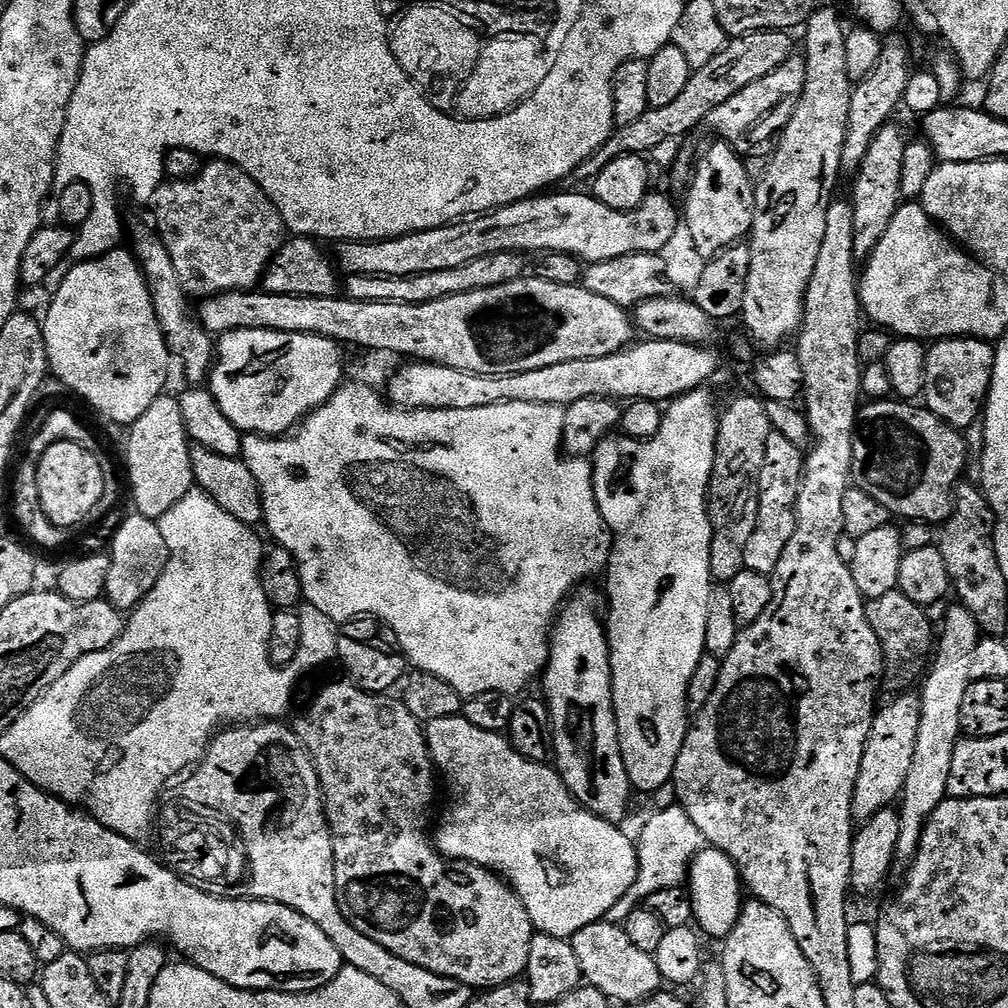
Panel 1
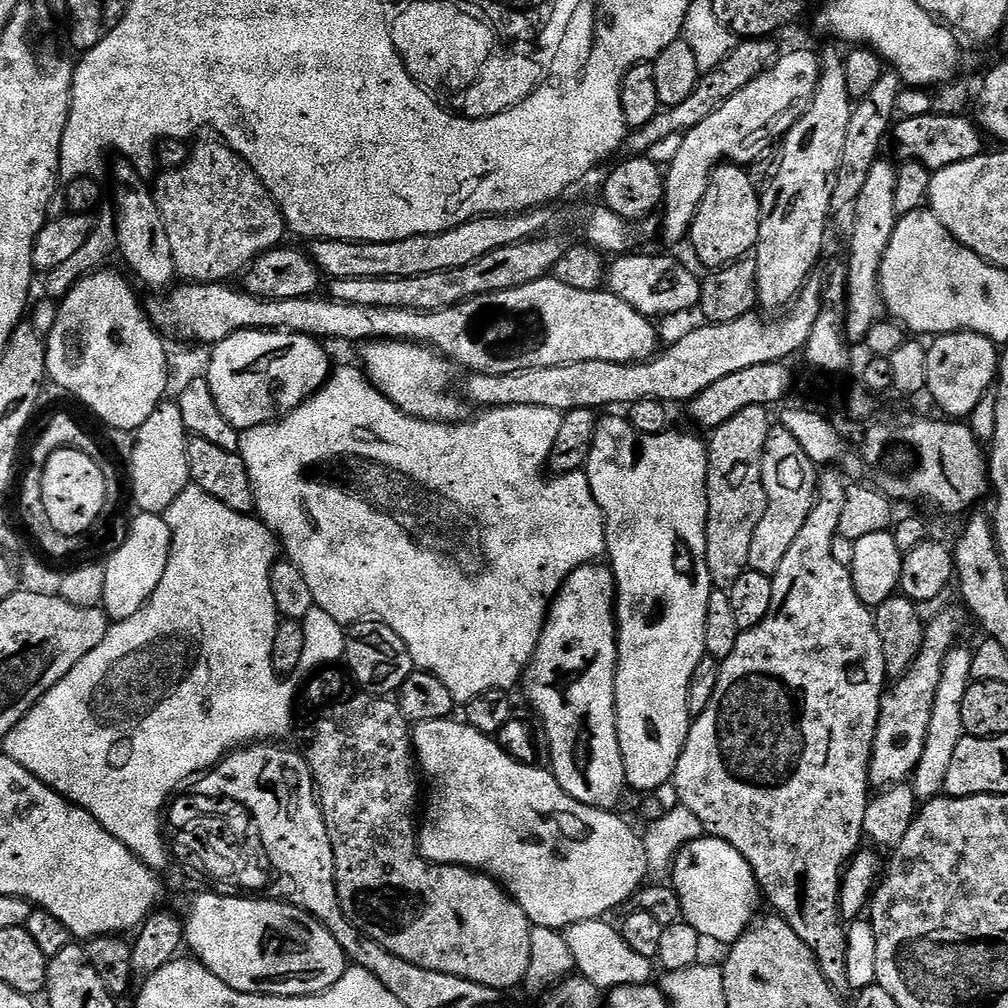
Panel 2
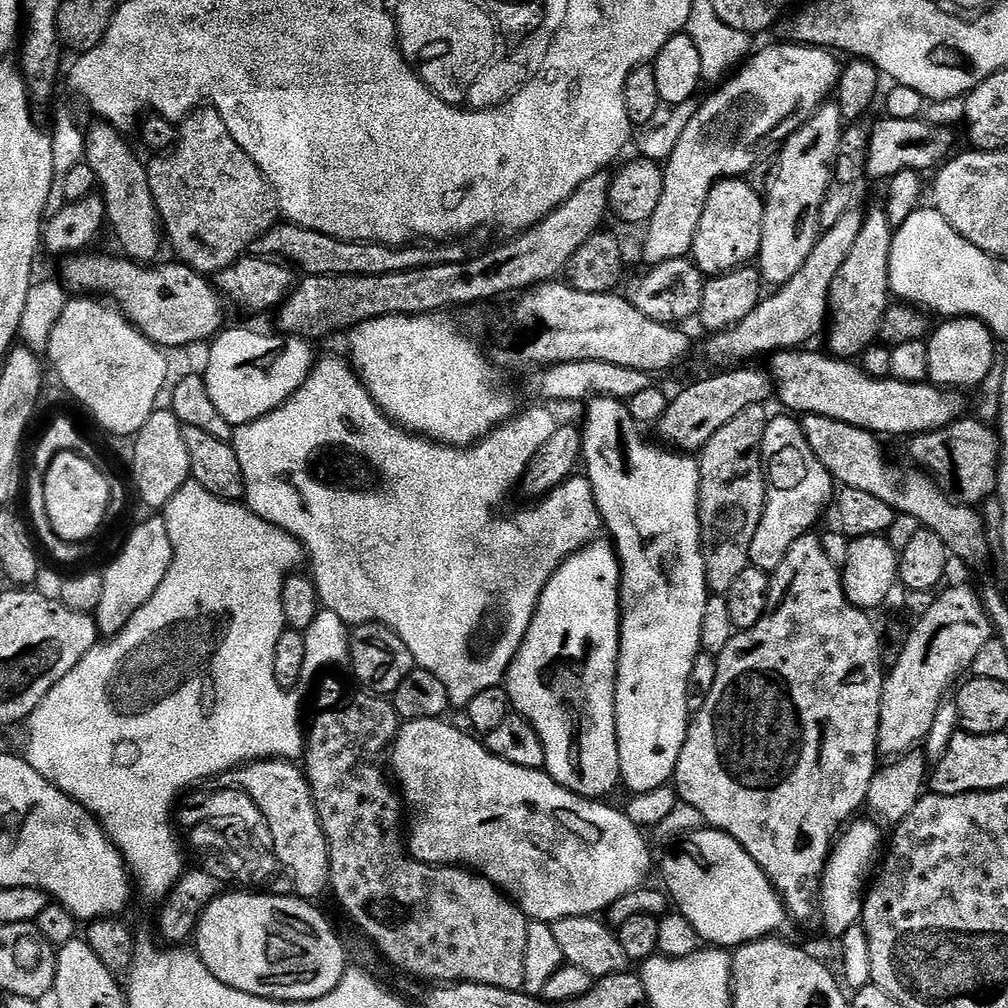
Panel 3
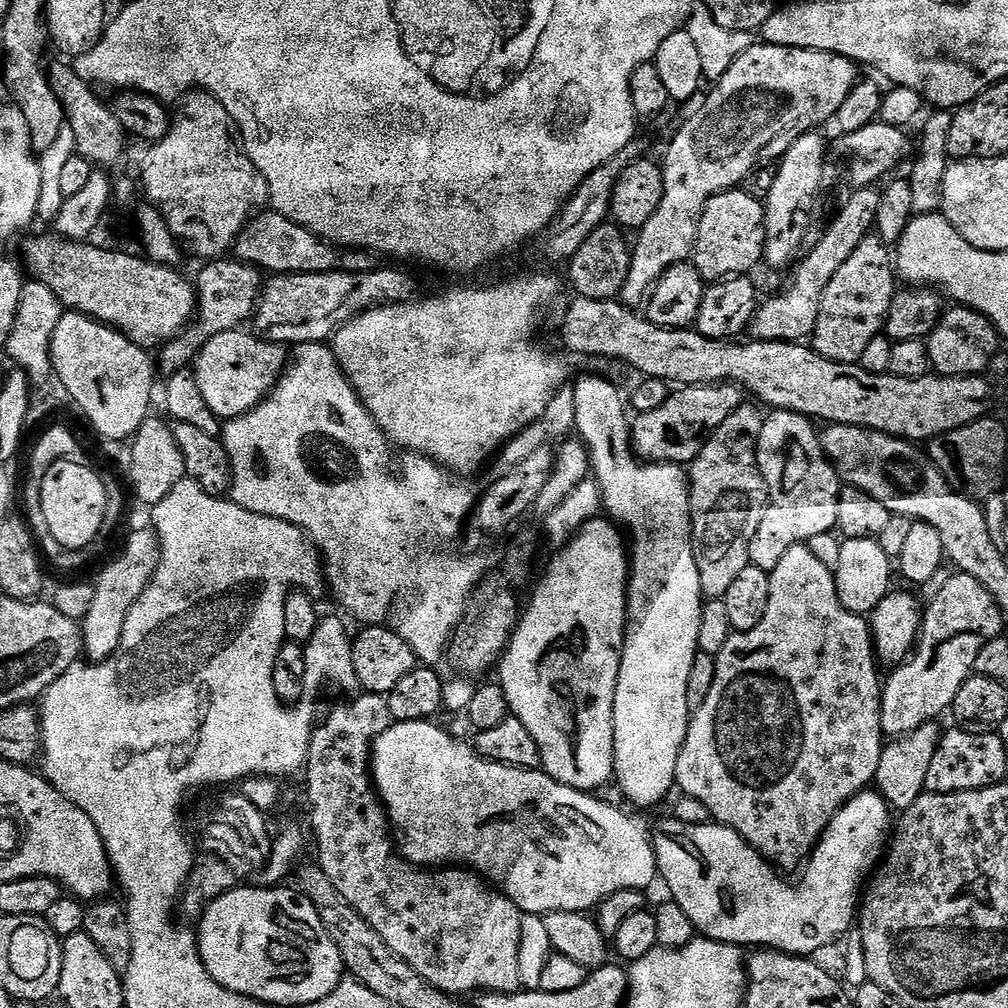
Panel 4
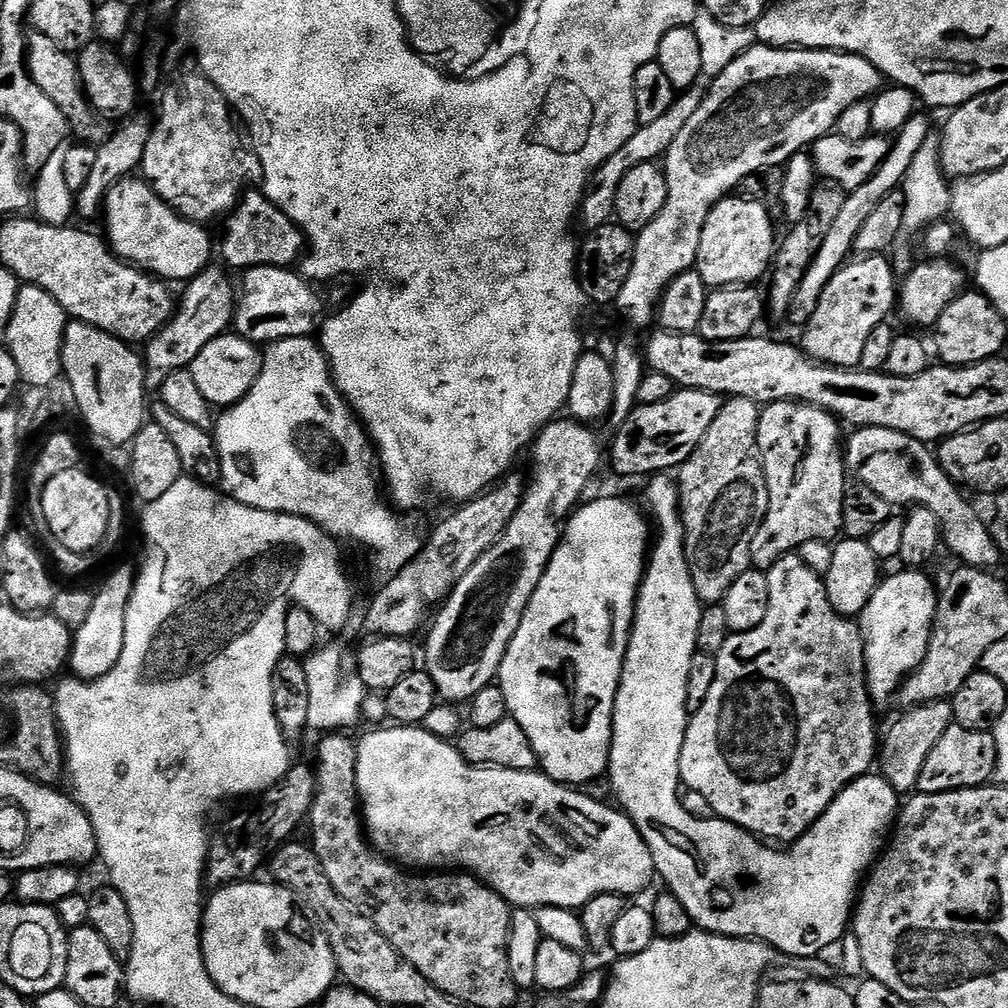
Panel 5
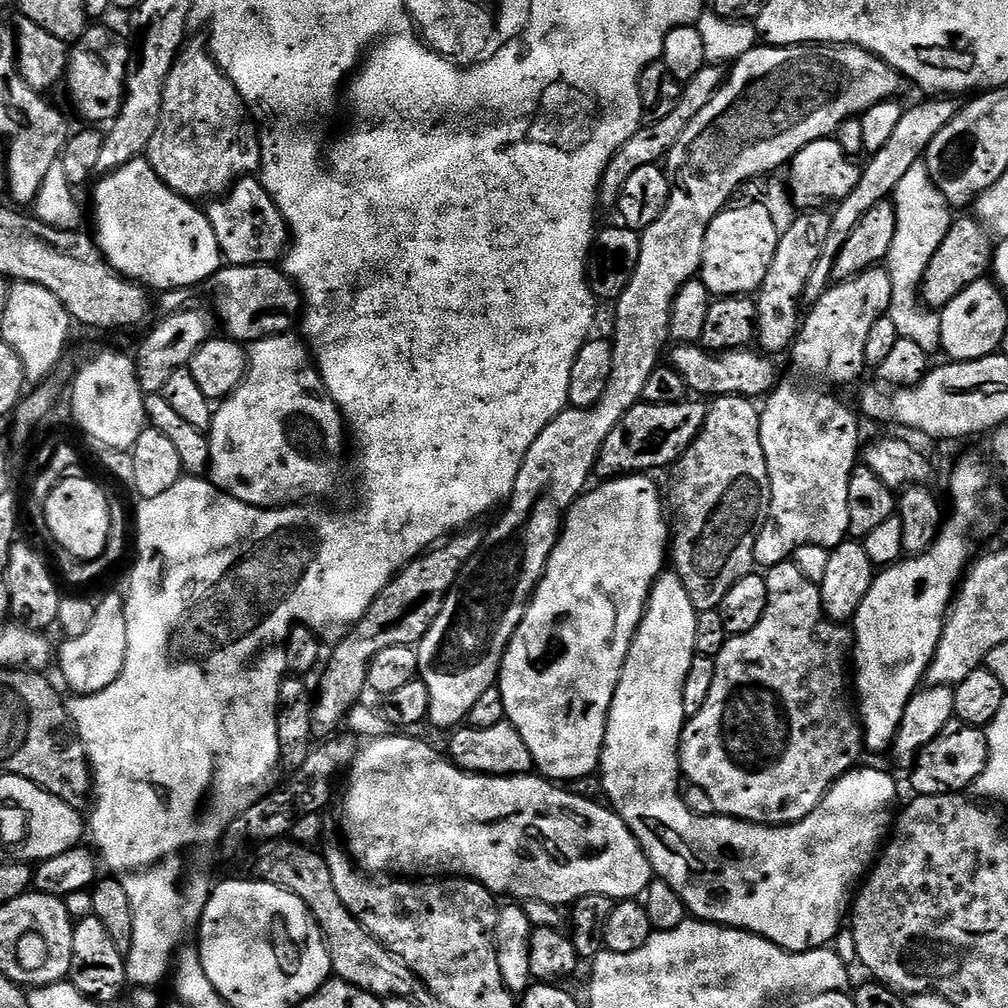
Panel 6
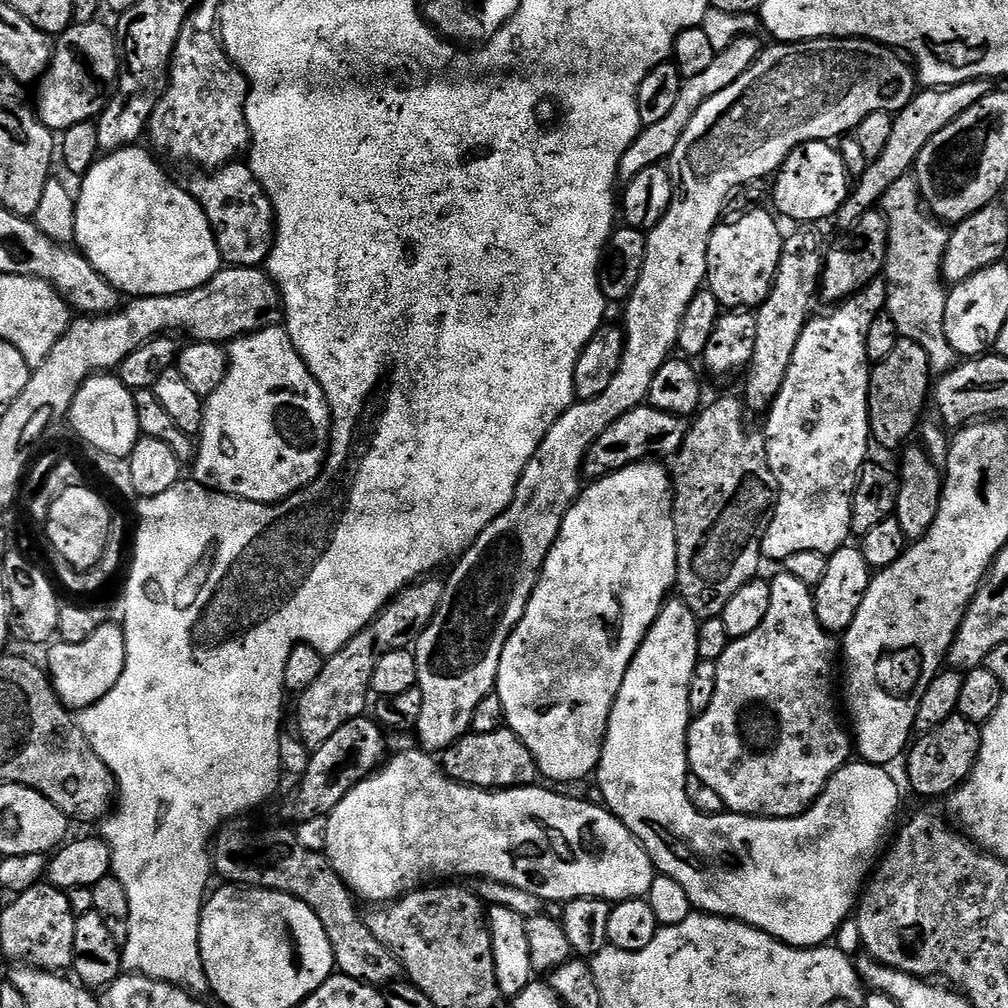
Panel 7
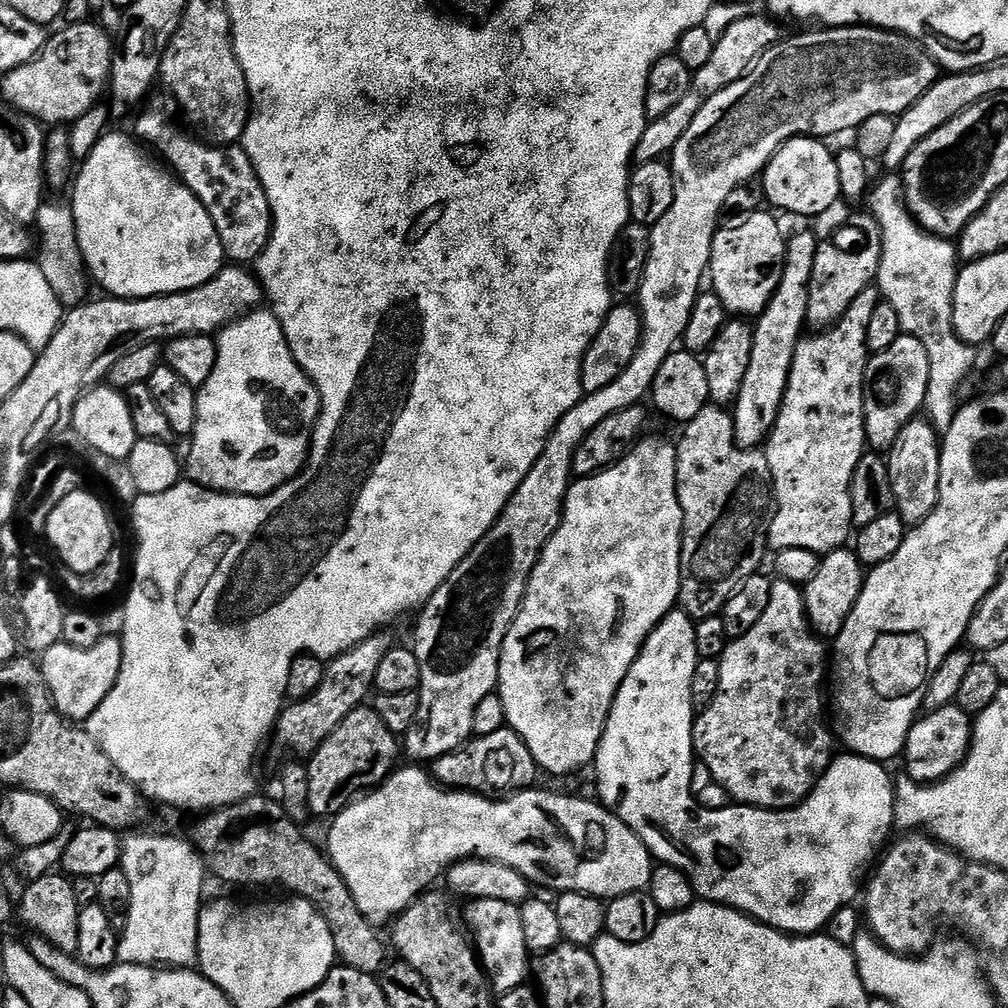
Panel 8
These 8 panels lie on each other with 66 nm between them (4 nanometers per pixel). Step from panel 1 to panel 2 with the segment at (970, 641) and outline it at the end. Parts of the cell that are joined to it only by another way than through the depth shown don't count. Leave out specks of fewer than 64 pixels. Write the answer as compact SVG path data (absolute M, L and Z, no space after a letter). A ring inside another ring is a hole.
M957 646L949 650L942 666L942 676L934 694L934 708L930 714L930 728L926 730L926 742L922 746L922 758L918 762L915 772L910 777L912 790L917 801L935 800L943 791L946 780L946 769L950 766L950 757L954 754L955 747L964 737L965 730L962 726L962 698L966 698L968 685L973 683L970 674L972 661L972 648Z

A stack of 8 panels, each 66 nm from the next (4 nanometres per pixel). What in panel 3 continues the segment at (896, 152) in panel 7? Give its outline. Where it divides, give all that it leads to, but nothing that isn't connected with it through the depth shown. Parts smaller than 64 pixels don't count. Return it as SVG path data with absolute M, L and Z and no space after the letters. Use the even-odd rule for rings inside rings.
M851 210L842 215L838 224L821 231L814 250L810 250L810 258L802 262L802 270L790 278L790 282L779 285L773 296L765 295L760 305L738 326L728 328L724 332L709 335L708 356L716 366L724 366L729 362L752 362L755 356L771 357L778 352L790 352L803 349L816 335L823 333L826 321L830 316L828 291L832 289L838 270L842 270L842 262L854 250L854 242L858 242L858 233L862 231L865 213Z

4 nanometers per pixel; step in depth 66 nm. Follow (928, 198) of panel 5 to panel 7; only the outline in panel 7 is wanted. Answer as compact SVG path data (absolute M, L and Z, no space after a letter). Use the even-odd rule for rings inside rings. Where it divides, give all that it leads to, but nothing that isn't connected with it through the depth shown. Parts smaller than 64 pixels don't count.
M912 174L898 178L898 182L894 182L890 190L886 190L879 207L888 220L888 253L882 273L882 279L888 286L886 315L894 318L894 326L898 326L903 339L913 340L915 344L922 346L922 350L926 350L928 366L933 373L951 372L958 363L958 357L954 346L950 346L950 341L946 339L944 323L949 289L946 287L944 277L940 274L942 258L946 254L948 245L949 229L928 211L924 201L920 199L920 187L915 175Z

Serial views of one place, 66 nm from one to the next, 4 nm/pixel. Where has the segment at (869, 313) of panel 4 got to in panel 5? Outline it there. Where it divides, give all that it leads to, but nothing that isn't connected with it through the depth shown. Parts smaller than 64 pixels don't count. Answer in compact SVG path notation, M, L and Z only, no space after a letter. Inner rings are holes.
M884 254L853 259L839 268L830 282L826 282L826 290L822 290L822 298L818 298L814 314L803 325L804 353L821 364L855 369L874 326L885 323L897 304L898 276L893 261Z

